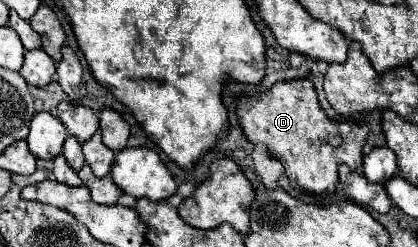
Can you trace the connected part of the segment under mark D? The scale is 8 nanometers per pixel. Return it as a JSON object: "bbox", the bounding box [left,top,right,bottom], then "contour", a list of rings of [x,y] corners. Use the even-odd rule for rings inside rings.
{"bbox":[235,79,369,197],"contour":[[[309,79],[279,81],[265,93],[247,95],[247,97],[235,101],[235,109],[237,109],[237,117],[239,117],[239,123],[243,127],[245,137],[251,143],[263,143],[267,147],[269,155],[283,163],[285,173],[287,173],[287,177],[289,177],[289,181],[291,181],[291,185],[295,189],[305,189],[309,193],[327,197],[337,187],[337,181],[339,181],[337,165],[339,163],[345,163],[353,171],[361,171],[361,167],[363,167],[363,145],[367,141],[369,127],[361,125],[357,121],[333,121],[333,119],[329,119],[325,115],[325,111],[321,109],[319,99],[317,99],[317,91],[315,91],[315,87],[313,87],[313,83]],[[337,133],[341,135],[341,145],[339,147],[331,147],[329,141]]]}

